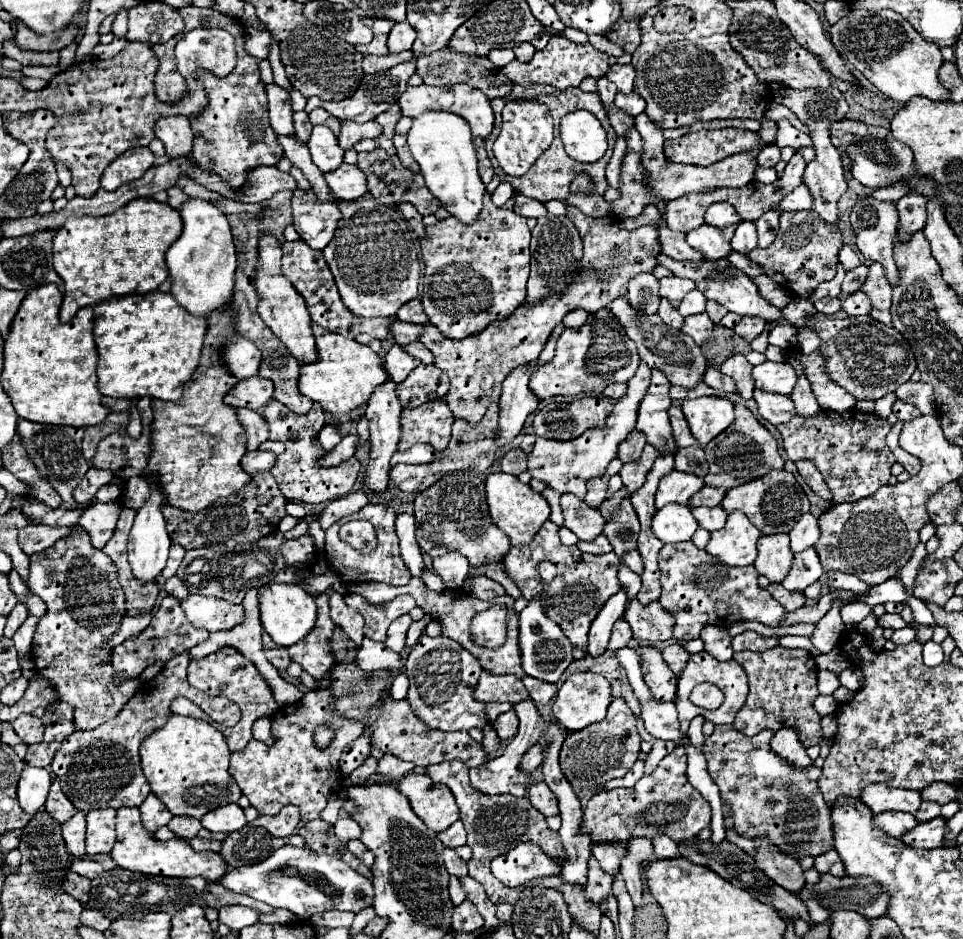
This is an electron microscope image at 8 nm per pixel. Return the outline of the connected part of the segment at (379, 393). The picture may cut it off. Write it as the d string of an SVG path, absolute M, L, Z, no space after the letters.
M391 380L384 382L379 386L379 390L375 390L375 394L371 394L365 410L365 418L369 418L369 432L371 432L371 440L369 440L371 462L365 474L365 488L371 492L383 492L387 488L389 462L391 462L391 456L397 452L397 444L401 438L401 404L397 400L395 389L396 383Z

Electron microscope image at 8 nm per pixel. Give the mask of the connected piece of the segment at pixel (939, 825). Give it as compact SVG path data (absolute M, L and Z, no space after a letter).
M943 816L921 822L919 826L915 826L911 834L903 836L903 842L915 848L927 848L927 850L939 848L945 840L945 826L947 826L947 820Z

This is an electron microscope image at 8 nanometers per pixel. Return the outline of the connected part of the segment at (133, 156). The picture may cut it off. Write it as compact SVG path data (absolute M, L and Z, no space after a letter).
M149 148L127 150L119 158L115 158L111 166L107 166L101 178L101 186L105 190L117 190L117 186L121 186L123 182L133 182L141 178L153 166L153 160L155 156Z

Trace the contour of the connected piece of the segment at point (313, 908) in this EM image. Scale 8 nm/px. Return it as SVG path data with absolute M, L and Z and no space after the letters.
M289 844L275 850L275 854L271 854L265 862L225 872L219 884L233 892L249 894L251 898L261 900L273 908L287 908L305 920L309 920L309 916L315 912L351 910L357 914L363 908L373 906L373 884L351 870L343 860Z

